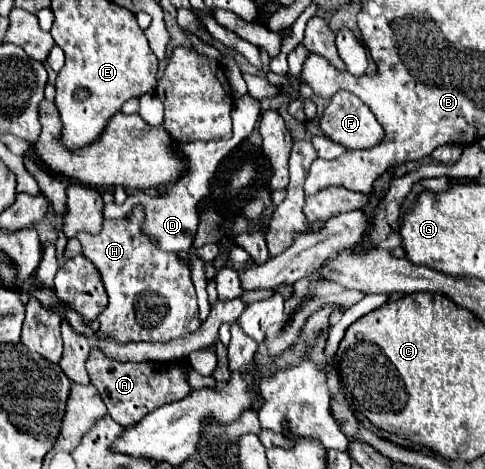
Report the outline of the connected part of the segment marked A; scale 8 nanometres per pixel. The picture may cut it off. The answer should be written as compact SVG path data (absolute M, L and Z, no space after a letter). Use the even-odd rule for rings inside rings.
M91 347L87 357L87 373L91 377L91 383L97 387L101 399L105 401L107 412L113 421L119 425L133 425L133 421L139 421L145 417L145 413L159 409L161 405L173 403L175 399L183 399L191 393L185 373L189 369L187 361L145 361L145 363L121 363L111 357L107 357L101 349Z

